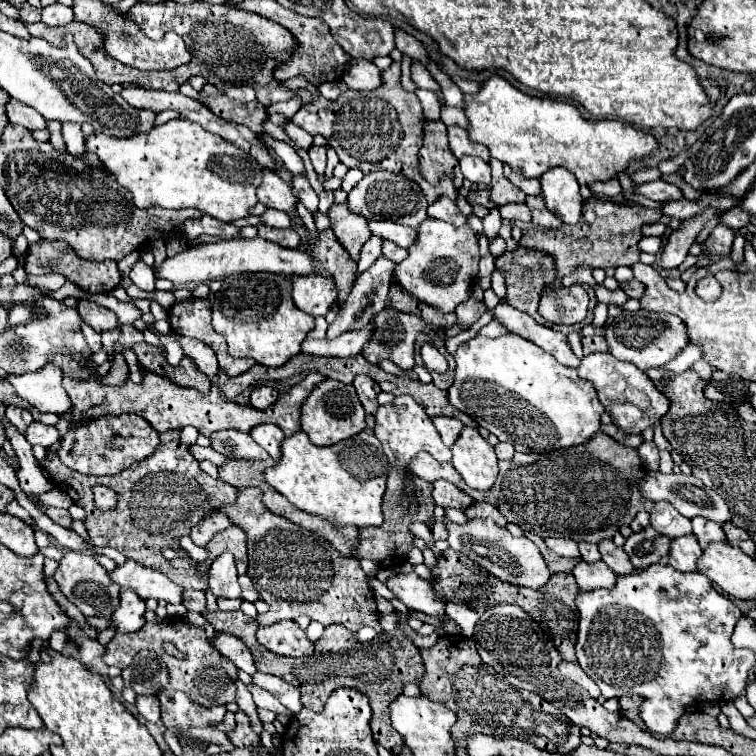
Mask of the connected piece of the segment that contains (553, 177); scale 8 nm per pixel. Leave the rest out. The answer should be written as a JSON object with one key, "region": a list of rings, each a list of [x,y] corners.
{"region":[[[552,168],[540,176],[542,196],[552,214],[566,224],[576,224],[582,218],[582,196],[578,180],[566,168]]]}

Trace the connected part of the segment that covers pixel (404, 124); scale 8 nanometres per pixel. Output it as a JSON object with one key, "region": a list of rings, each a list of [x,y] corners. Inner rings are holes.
{"region":[[[392,62],[390,68],[382,72],[382,86],[370,92],[344,92],[336,102],[324,96],[314,96],[310,104],[304,104],[292,118],[292,122],[310,134],[322,134],[330,148],[336,150],[340,162],[348,168],[360,168],[364,174],[376,170],[400,172],[414,178],[428,202],[446,194],[456,200],[456,188],[450,174],[440,178],[436,184],[426,182],[418,174],[418,150],[422,148],[422,106],[416,94],[410,94],[400,84],[400,62]]]}

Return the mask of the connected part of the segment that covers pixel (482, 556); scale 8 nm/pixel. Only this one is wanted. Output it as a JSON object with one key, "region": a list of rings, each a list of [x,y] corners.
{"region":[[[444,516],[444,528],[448,532],[448,546],[464,556],[468,556],[472,562],[476,562],[478,566],[486,568],[490,574],[494,574],[496,578],[504,580],[504,582],[510,582],[510,584],[518,584],[518,586],[528,586],[528,588],[534,588],[534,590],[540,590],[548,578],[550,578],[550,572],[548,572],[548,566],[544,564],[544,558],[540,554],[540,550],[526,538],[516,538],[512,536],[506,528],[500,528],[496,526],[490,518],[486,520],[468,520],[464,524],[456,524],[452,520],[448,520]]]}

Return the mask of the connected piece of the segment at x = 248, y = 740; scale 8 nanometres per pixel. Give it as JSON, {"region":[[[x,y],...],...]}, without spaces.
{"region":[[[240,710],[240,718],[236,718],[236,728],[232,732],[228,732],[230,742],[234,742],[234,746],[254,746],[260,744],[258,734],[254,732],[250,718]]]}

